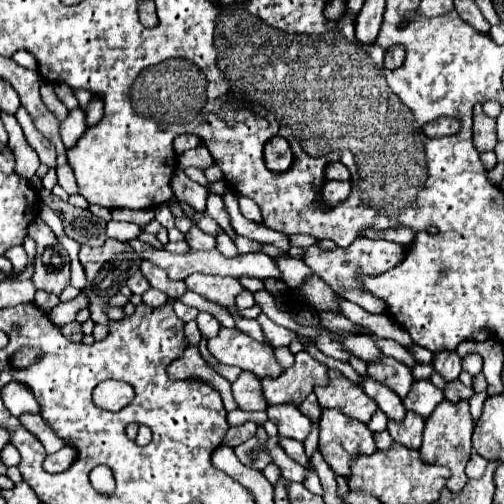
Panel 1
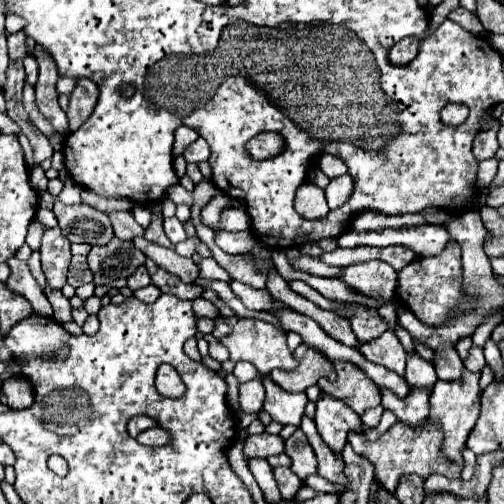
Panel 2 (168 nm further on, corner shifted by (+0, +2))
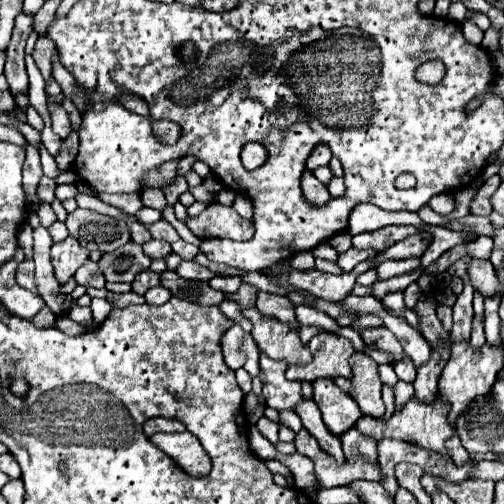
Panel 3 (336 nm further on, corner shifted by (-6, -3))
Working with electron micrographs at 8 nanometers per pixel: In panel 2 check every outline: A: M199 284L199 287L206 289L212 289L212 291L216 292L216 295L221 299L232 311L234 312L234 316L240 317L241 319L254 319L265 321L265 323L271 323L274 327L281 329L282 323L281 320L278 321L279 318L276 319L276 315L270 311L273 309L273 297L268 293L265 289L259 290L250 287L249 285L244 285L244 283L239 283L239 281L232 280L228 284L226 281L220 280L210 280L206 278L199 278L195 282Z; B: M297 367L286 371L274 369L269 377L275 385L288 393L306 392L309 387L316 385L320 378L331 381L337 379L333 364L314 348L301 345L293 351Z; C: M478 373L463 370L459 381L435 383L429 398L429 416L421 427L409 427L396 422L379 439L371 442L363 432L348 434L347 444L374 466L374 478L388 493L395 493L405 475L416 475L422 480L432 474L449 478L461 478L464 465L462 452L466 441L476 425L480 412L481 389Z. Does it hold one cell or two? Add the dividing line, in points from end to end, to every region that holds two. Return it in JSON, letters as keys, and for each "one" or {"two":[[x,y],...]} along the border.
{"A":{"two":[[229,283],[233,294],[247,308],[269,312]]},"B":"one","C":{"two":[[427,421],[436,423],[440,428],[442,433],[441,452],[461,468]]}}

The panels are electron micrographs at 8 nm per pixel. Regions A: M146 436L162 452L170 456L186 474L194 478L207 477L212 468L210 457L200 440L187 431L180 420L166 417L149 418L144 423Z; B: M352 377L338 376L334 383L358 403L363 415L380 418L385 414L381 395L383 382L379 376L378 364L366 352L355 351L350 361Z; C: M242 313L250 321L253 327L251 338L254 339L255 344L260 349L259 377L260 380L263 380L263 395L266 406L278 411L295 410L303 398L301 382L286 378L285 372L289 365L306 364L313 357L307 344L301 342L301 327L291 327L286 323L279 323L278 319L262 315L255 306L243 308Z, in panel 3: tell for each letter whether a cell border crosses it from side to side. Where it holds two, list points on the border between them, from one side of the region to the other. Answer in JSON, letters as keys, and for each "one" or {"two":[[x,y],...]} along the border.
{"A":{"two":[[186,431],[156,432],[150,437]]},"B":"one","C":{"two":[[260,352],[264,352],[271,358],[281,359],[289,364]]}}

